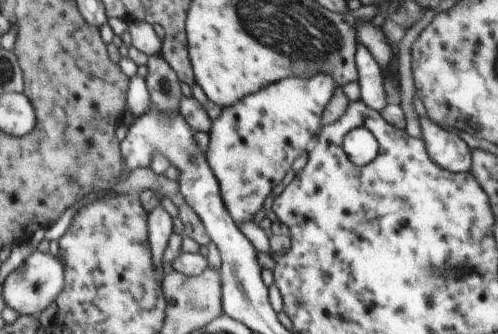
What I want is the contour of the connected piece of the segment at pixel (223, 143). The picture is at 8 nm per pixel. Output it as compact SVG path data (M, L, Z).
M327 74L309 79L283 78L257 93L245 96L212 120L205 157L220 185L223 205L237 225L254 221L267 196L277 187L293 161L320 133L323 110L337 84Z

